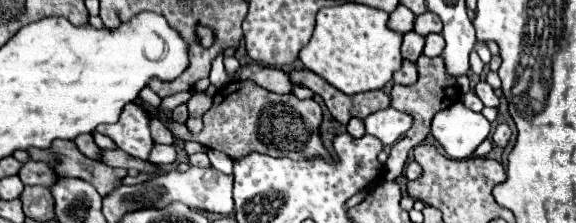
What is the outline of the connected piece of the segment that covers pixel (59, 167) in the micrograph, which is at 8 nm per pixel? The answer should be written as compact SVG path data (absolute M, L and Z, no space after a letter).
M58 140L54 142L54 146L46 150L34 148L28 150L28 154L32 160L48 162L58 176L74 176L74 178L88 180L90 184L96 186L96 190L102 196L114 190L114 186L118 186L118 180L127 174L122 168L112 168L104 162L86 158L84 154L78 152L78 146L72 140Z

